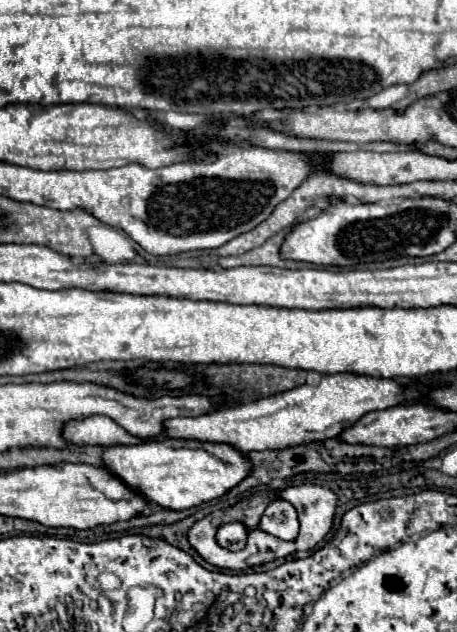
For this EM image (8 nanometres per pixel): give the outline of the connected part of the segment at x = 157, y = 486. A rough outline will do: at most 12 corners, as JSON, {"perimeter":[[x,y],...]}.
{"perimeter":[[110,446],[102,466],[146,502],[188,510],[250,472],[232,446]]}

